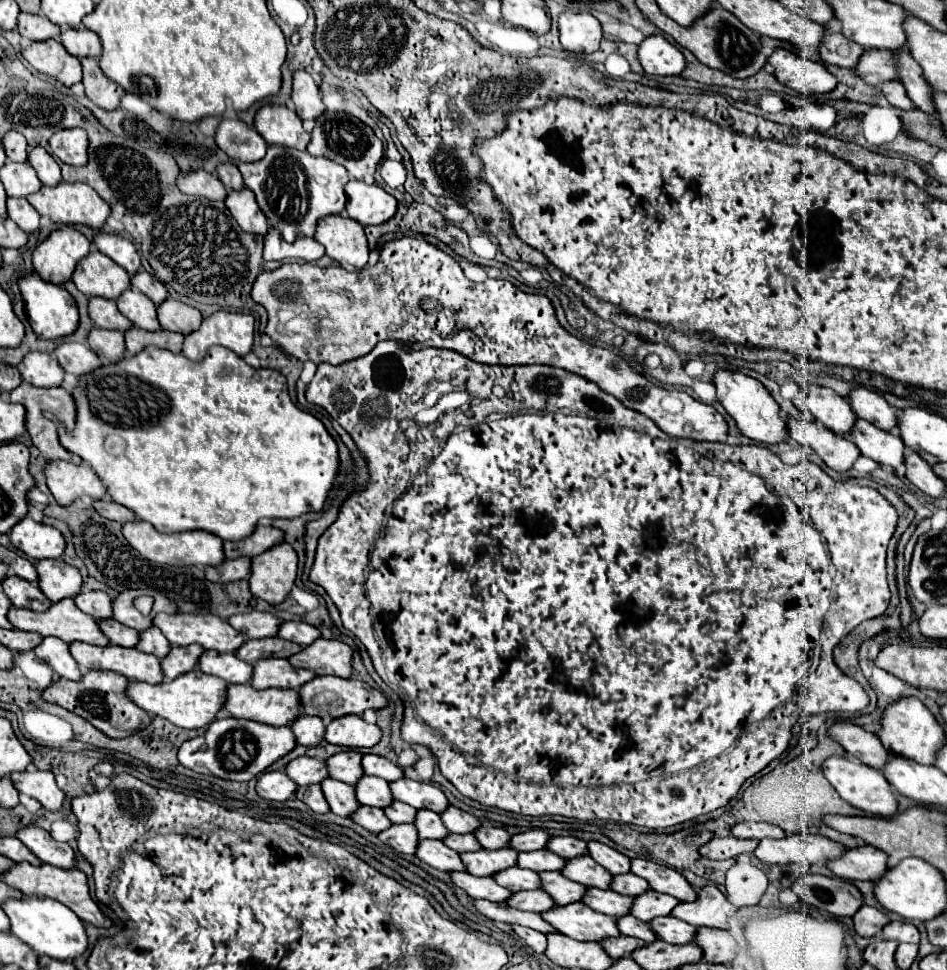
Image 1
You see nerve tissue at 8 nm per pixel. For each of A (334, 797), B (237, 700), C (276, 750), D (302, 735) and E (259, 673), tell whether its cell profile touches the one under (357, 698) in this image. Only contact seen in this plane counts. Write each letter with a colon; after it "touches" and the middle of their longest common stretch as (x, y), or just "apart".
A: apart
B: touches (300, 701)
C: apart
D: touches (312, 715)
E: touches (307, 682)

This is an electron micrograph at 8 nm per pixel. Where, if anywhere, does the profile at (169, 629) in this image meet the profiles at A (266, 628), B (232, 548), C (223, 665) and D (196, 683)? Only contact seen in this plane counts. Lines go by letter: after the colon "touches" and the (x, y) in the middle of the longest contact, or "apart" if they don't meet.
A: touches (236, 629)
B: apart
C: touches (218, 651)
D: apart

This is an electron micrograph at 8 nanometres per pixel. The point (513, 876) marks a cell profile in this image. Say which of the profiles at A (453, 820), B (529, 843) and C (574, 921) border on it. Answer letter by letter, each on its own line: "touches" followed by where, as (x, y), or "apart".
A: apart
B: apart
C: apart

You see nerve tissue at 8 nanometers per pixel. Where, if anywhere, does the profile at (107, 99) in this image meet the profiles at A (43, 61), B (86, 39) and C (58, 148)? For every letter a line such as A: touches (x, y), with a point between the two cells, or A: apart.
A: touches (81, 69)
B: touches (89, 56)
C: apart

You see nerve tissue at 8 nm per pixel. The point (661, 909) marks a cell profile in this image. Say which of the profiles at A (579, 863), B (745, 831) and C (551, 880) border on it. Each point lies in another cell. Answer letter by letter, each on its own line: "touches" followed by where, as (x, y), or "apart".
A: apart
B: apart
C: apart

